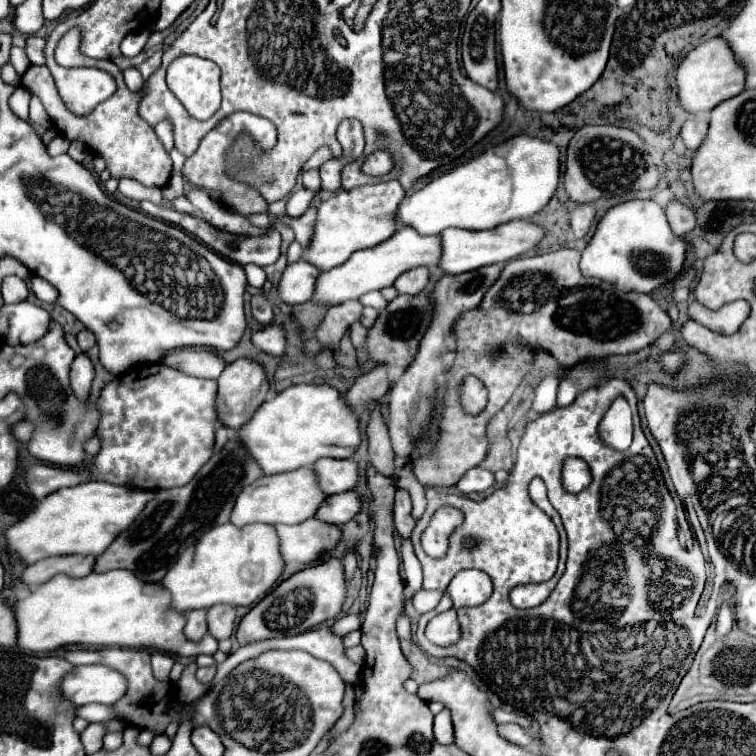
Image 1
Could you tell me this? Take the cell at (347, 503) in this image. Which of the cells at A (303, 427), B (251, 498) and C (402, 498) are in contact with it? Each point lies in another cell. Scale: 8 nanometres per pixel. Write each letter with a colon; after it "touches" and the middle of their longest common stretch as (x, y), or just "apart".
A: apart
B: touches (320, 505)
C: apart

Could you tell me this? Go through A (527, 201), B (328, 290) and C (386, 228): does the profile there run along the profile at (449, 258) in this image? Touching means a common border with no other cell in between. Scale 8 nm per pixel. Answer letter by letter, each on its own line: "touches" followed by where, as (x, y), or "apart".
A: touches (483, 230)
B: touches (441, 250)
C: apart

